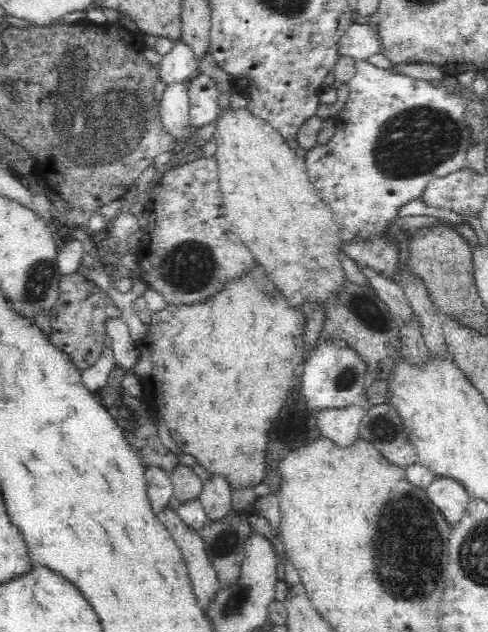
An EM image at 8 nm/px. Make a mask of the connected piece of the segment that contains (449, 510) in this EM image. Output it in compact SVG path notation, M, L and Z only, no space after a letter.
M437 478L426 492L432 504L448 522L450 529L464 517L469 497L462 484L454 479Z

